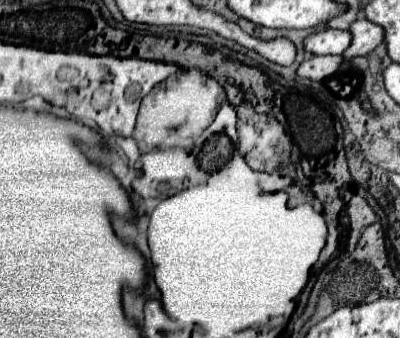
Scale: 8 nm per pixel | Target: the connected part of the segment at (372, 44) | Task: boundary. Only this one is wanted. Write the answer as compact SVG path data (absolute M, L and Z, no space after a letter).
M360 17L352 27L352 45L346 49L344 57L352 59L358 55L372 53L380 43L384 43L384 29L376 23L370 23L368 19Z

